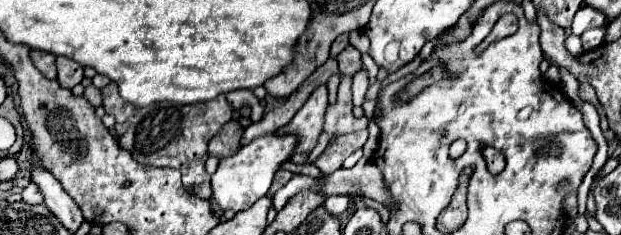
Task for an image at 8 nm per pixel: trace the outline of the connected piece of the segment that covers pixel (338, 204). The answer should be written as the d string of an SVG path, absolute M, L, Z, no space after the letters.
M344 195L344 199L326 199L324 206L334 216L338 216L347 210L350 198Z

